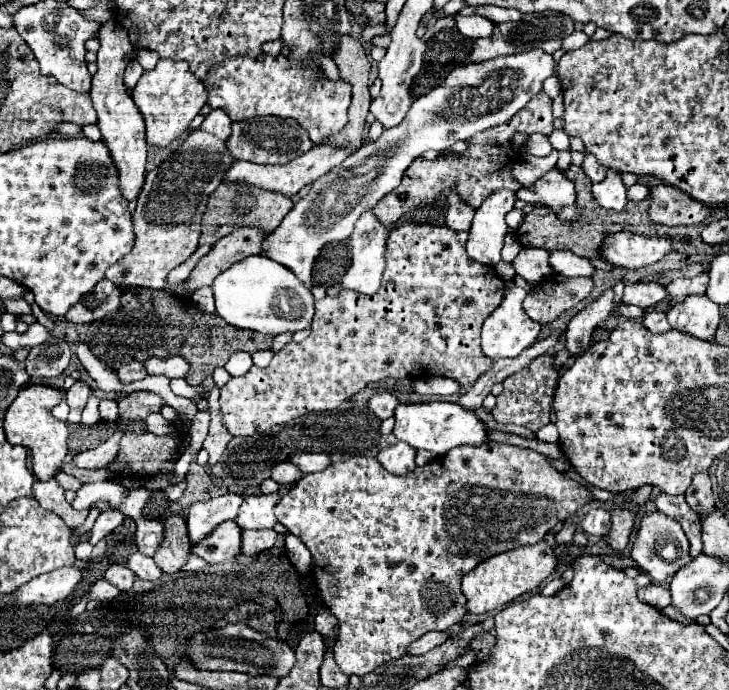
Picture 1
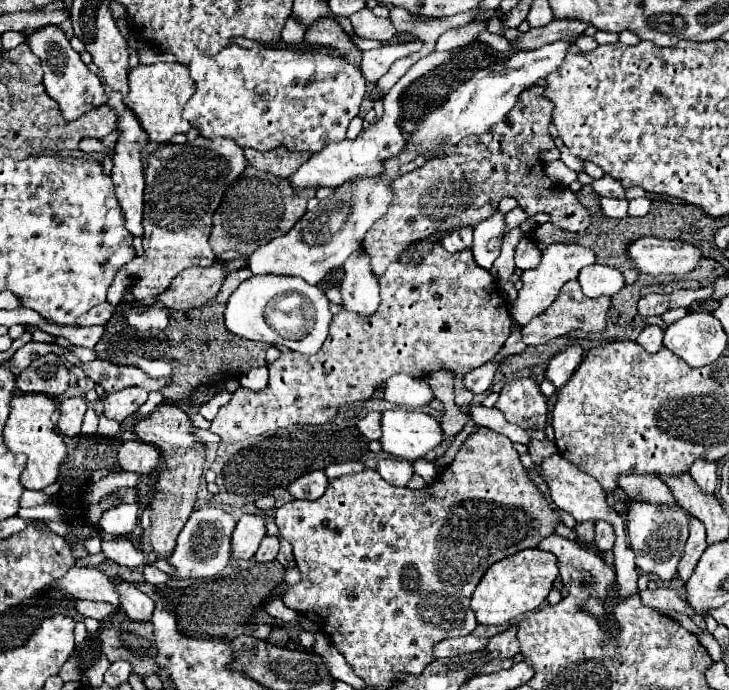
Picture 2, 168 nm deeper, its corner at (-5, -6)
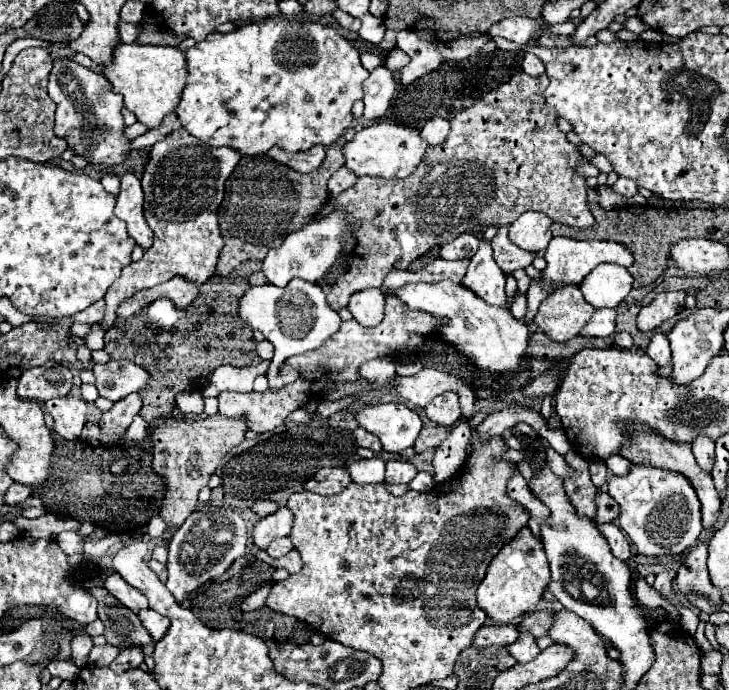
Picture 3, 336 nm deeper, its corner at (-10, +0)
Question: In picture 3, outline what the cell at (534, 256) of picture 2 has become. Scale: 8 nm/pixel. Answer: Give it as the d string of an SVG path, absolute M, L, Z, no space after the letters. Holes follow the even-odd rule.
M501 227L497 231L497 235L491 239L491 247L493 247L493 259L495 263L505 271L511 273L515 269L525 269L532 265L539 271L543 271L546 267L546 261L543 257L531 251L523 251L515 245L511 245L509 237L509 227ZM534 259L534 260L533 260Z

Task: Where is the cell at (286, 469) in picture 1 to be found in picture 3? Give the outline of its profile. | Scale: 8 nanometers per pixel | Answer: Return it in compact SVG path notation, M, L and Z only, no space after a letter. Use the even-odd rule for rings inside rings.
M327 467L321 469L313 479L305 483L305 489L319 493L319 495L337 495L347 489L351 483L351 477L345 467Z

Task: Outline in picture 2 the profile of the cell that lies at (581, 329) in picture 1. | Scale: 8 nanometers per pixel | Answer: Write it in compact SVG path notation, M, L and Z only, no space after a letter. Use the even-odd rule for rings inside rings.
M580 343L568 345L558 355L552 357L546 369L546 377L560 389L570 379L570 375L574 375L576 367L580 367L582 357L584 357L584 347Z

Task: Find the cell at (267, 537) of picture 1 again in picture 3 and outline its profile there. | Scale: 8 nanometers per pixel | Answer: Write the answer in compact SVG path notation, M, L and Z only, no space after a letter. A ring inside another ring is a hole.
M281 537L281 539L275 539L275 541L267 547L267 555L269 555L269 557L283 557L283 555L287 555L291 549L293 549L291 539L289 539L289 537Z

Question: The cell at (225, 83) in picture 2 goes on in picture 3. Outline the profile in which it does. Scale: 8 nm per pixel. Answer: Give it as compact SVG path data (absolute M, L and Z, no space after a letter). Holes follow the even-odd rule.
M269 17L263 21L255 21L255 23L247 23L241 25L229 33L211 33L207 35L203 41L199 41L195 47L191 47L187 53L187 83L183 89L183 97L175 109L179 123L183 125L183 129L193 135L195 139L199 139L205 145L211 147L231 147L235 151L239 151L241 155L263 155L267 153L271 147L279 145L285 151L305 151L313 145L323 145L329 147L331 143L335 143L347 127L351 127L351 107L355 101L359 101L363 97L363 81L369 77L369 71L363 69L361 61L359 61L359 51L351 45L349 39L345 39L343 35L339 35L339 31L327 23L321 21L309 21L309 19L285 19L285 17Z

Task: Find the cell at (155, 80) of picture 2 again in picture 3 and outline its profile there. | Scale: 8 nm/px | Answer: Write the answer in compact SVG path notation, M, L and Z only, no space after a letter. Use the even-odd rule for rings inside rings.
M139 43L115 45L111 53L111 63L103 65L101 73L111 83L113 91L125 97L125 107L133 111L135 117L151 129L159 127L163 117L175 111L177 103L181 101L181 91L187 77L185 55L177 47Z

